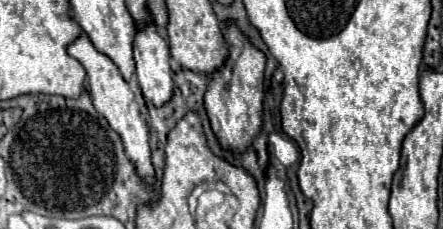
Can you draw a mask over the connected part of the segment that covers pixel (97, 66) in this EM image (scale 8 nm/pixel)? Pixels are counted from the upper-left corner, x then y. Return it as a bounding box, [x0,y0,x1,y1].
[68,35,156,185]

